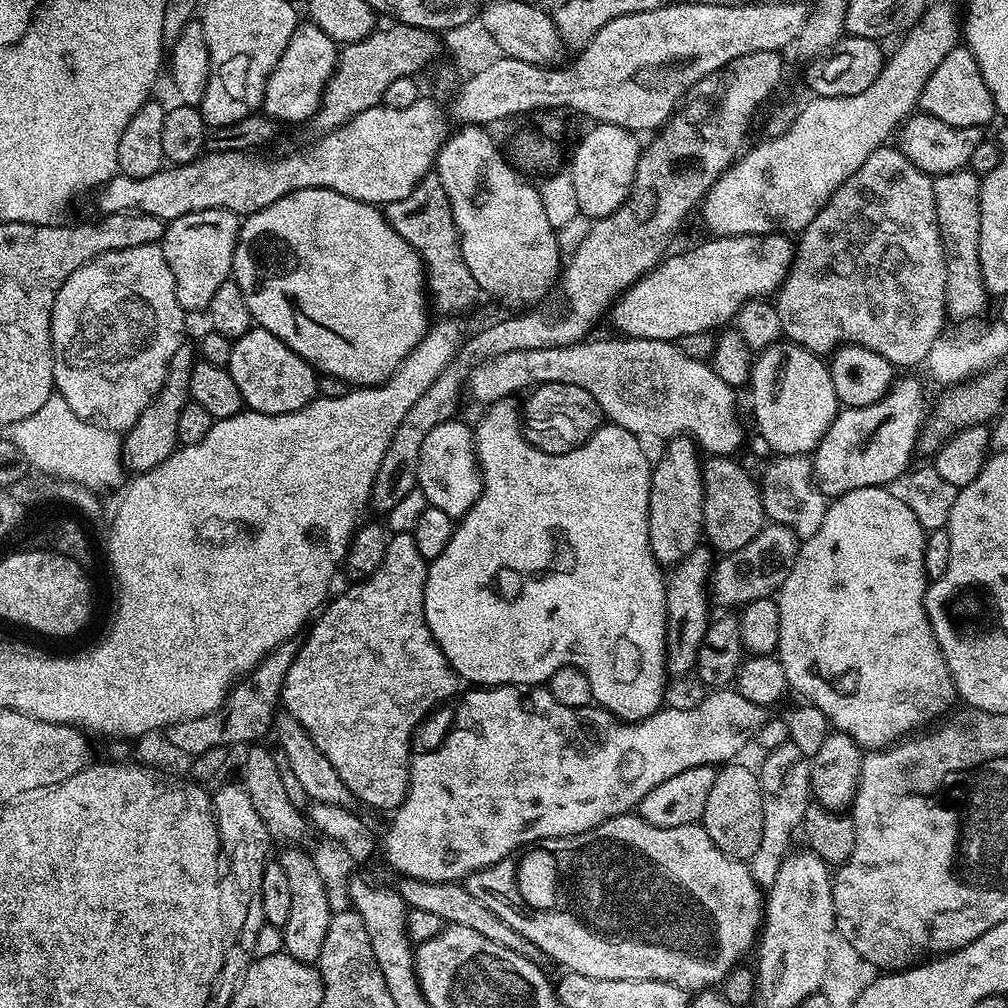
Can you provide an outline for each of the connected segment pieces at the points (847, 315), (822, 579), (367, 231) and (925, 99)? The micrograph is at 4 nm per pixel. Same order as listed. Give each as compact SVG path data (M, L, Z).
M885 146L874 150L838 190L822 206L822 210L806 226L803 232L799 233L794 244L794 255L792 268L788 276L780 285L774 296L774 303L778 310L778 318L782 321L782 336L785 341L802 346L810 350L816 356L827 357L836 351L842 344L857 344L866 350L874 350L874 354L882 354L886 362L890 362L897 369L912 370L915 364L923 365L930 354L931 346L939 338L946 328L946 313L944 303L946 302L946 278L944 277L944 247L940 241L940 227L936 221L936 207L934 206L934 190L932 189L933 177L927 172L920 172L914 162L910 162L896 146Z
M887 487L850 490L846 494L835 497L827 505L822 526L815 531L813 537L801 543L794 566L778 593L780 633L776 652L782 670L786 670L789 689L793 693L796 691L798 695L804 696L800 698L807 703L822 710L822 714L826 714L829 725L835 731L852 736L864 750L883 748L909 734L919 733L925 726L939 721L953 707L951 704L957 703L958 700L956 683L952 680L942 650L934 638L934 630L930 626L930 618L926 614L924 605L924 595L930 583L922 562L925 535L926 529L920 525L918 518L914 518L914 510L910 510L903 495L896 493L895 496Z
M307 188L286 194L278 198L278 202L270 202L262 210L253 212L250 216L243 217L240 233L234 246L234 262L232 263L231 279L235 280L238 290L242 290L242 298L246 298L246 306L250 306L250 314L253 321L259 327L270 330L274 338L286 342L294 354L298 354L307 364L312 365L317 373L328 376L337 376L345 380L348 386L367 386L380 384L388 380L398 370L398 366L422 342L422 338L428 332L430 319L428 320L428 308L430 312L430 296L426 291L426 273L420 256L394 226L388 224L383 211L377 205L358 202L358 198L346 198L346 194L338 194L338 190L326 190L325 188Z
M957 46L942 58L938 70L930 74L930 82L922 90L919 102L923 115L933 116L950 126L974 126L984 128L992 119L997 119L996 103L982 78L982 70L974 54L966 46Z

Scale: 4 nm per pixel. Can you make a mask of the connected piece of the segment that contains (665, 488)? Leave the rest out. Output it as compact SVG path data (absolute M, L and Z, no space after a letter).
M673 436L663 445L660 461L652 464L648 499L650 550L661 566L684 561L701 543L704 530L704 470L698 445L690 436Z

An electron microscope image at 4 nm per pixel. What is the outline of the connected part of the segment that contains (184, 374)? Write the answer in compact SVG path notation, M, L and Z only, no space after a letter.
M185 342L178 346L174 358L170 358L170 366L166 374L166 382L160 393L142 410L138 422L123 433L122 436L122 459L125 469L129 473L139 474L154 470L178 447L178 417L182 414L182 406L190 403L190 370L197 362L198 352L191 343Z

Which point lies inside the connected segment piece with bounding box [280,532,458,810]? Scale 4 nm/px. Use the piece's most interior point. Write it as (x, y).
(369, 670)

